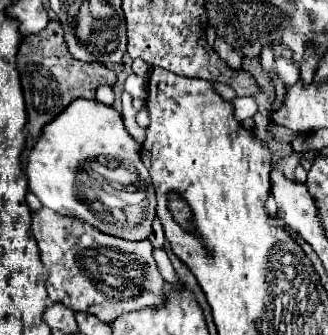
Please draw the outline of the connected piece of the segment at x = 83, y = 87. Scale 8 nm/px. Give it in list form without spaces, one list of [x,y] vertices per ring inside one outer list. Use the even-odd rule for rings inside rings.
[[[51,21],[43,33],[27,35],[17,53],[17,69],[21,73],[21,85],[27,105],[27,133],[37,139],[43,127],[53,121],[71,101],[75,99],[95,99],[95,91],[99,85],[115,85],[115,71],[107,69],[101,63],[81,63],[75,61],[67,53],[67,45],[63,41],[63,29],[57,21]]]

